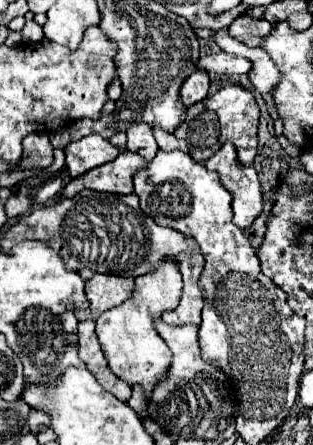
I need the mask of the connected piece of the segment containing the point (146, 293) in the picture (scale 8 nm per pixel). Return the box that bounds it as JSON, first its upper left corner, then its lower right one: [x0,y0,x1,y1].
[97,258,183,398]

